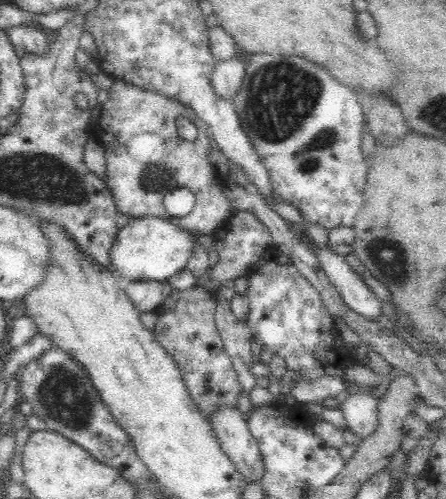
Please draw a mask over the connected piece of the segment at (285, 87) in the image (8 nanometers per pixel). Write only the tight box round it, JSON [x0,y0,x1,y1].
[231,53,369,230]

